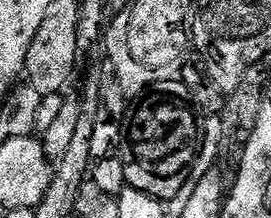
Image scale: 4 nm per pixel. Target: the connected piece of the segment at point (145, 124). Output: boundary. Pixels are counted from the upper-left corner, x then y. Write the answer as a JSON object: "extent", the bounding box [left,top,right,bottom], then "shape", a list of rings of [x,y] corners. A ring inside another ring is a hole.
{"extent":[123,80,205,202],"shape":[[[182,80],[150,85],[130,102],[125,122],[123,162],[130,188],[145,191],[158,201],[169,202],[191,180],[191,172],[205,148],[205,129],[199,126],[201,110]]]}

